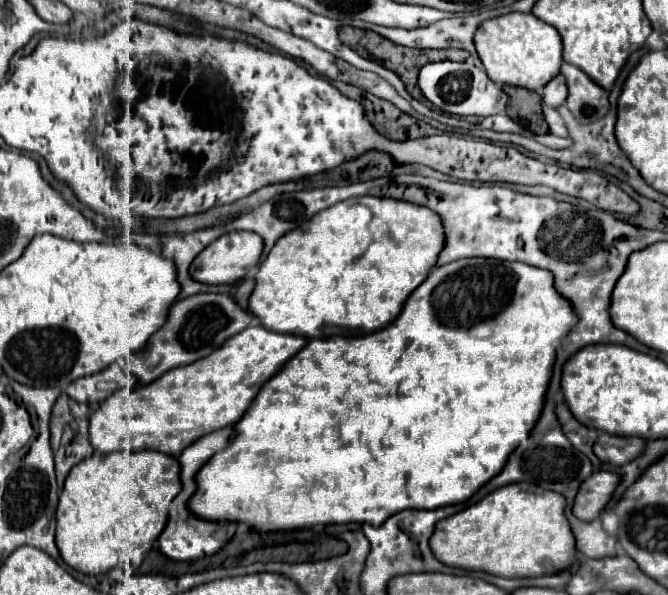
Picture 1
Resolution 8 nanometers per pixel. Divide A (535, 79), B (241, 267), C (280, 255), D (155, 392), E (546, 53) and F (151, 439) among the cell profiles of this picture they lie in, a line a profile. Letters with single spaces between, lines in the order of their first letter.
A E
B
C
D F

